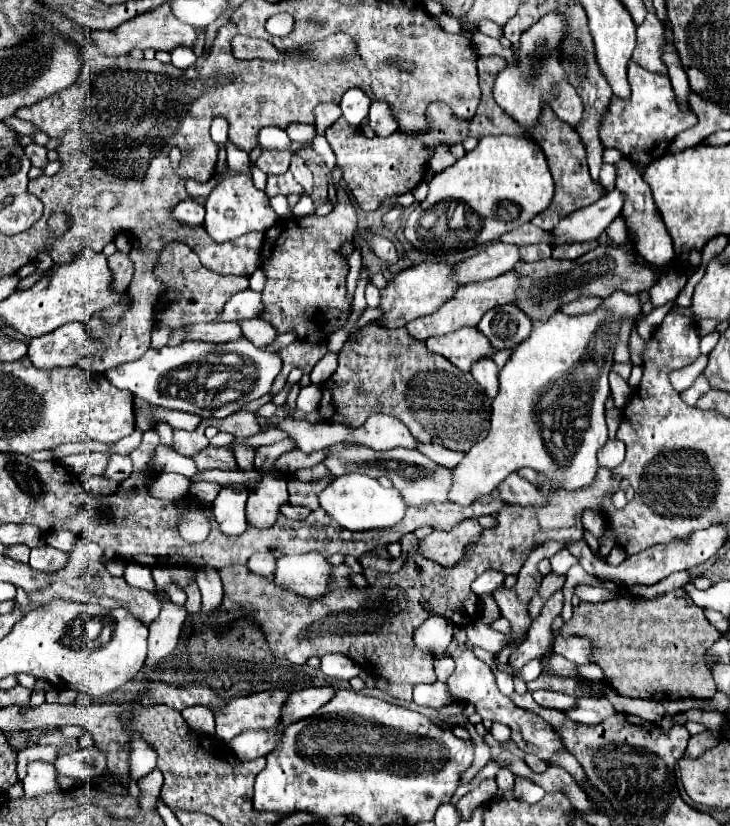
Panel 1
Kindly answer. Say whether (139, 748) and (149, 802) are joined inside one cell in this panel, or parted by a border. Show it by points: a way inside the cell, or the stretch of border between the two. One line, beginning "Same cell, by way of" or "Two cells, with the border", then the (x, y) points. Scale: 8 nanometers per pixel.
Two cells, with the border (138, 799), (138, 797), (141, 797), (141, 791), (137, 780), (147, 776), (149, 772), (153, 772), (157, 768)

